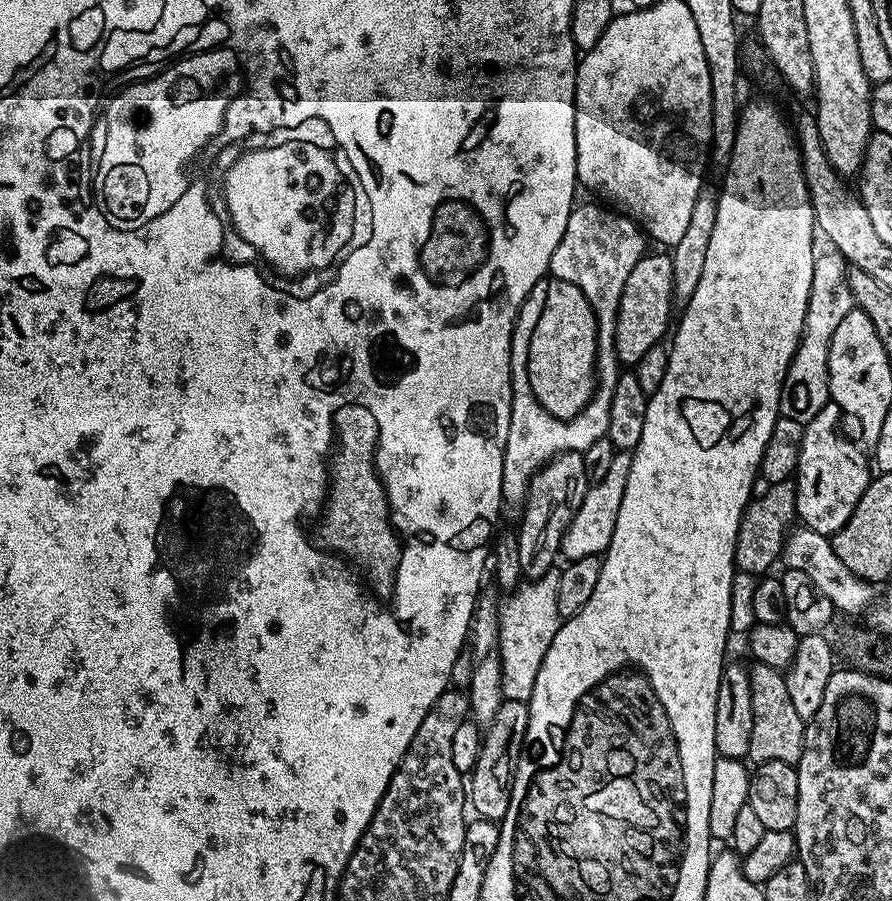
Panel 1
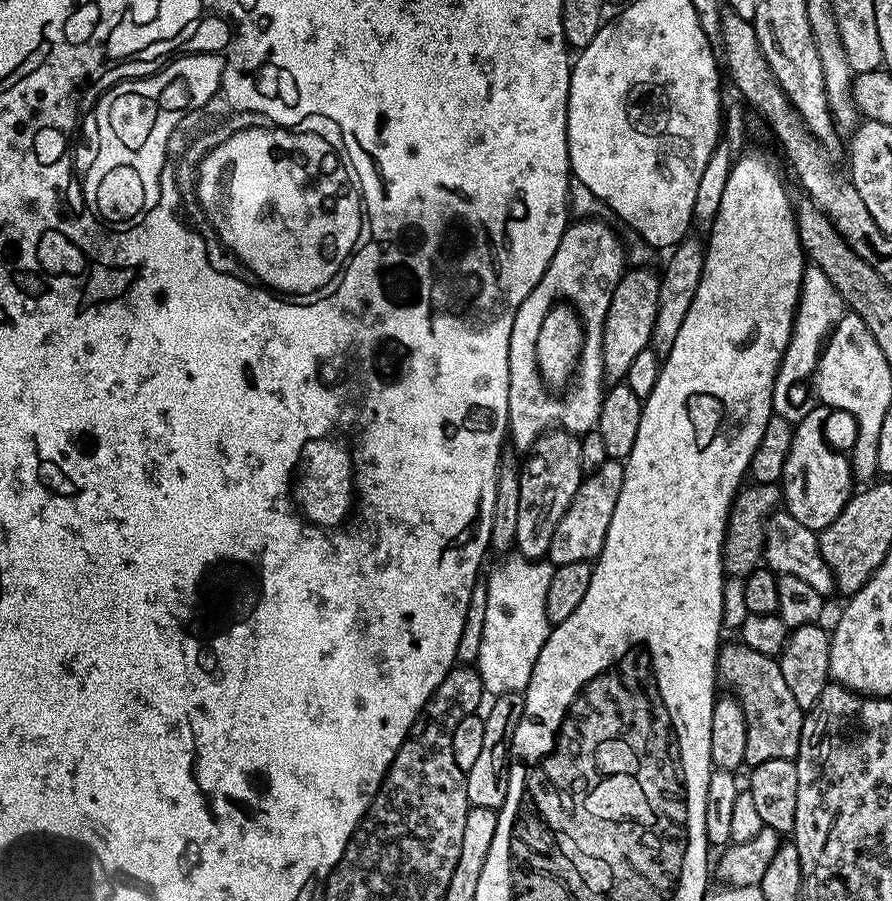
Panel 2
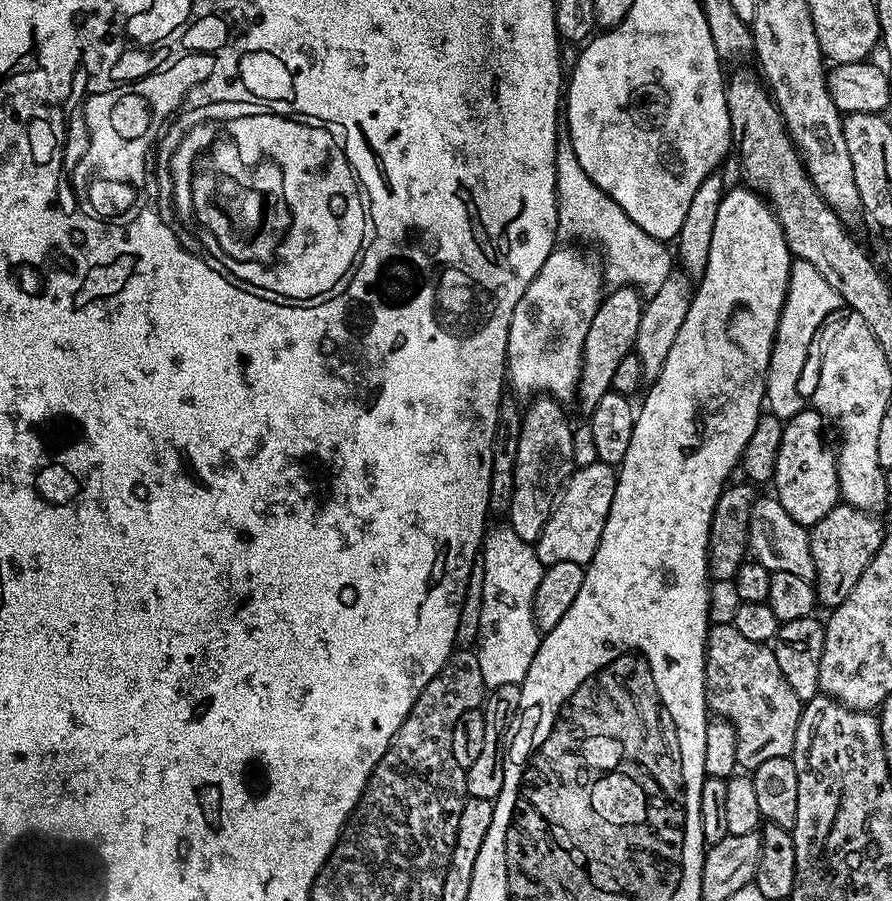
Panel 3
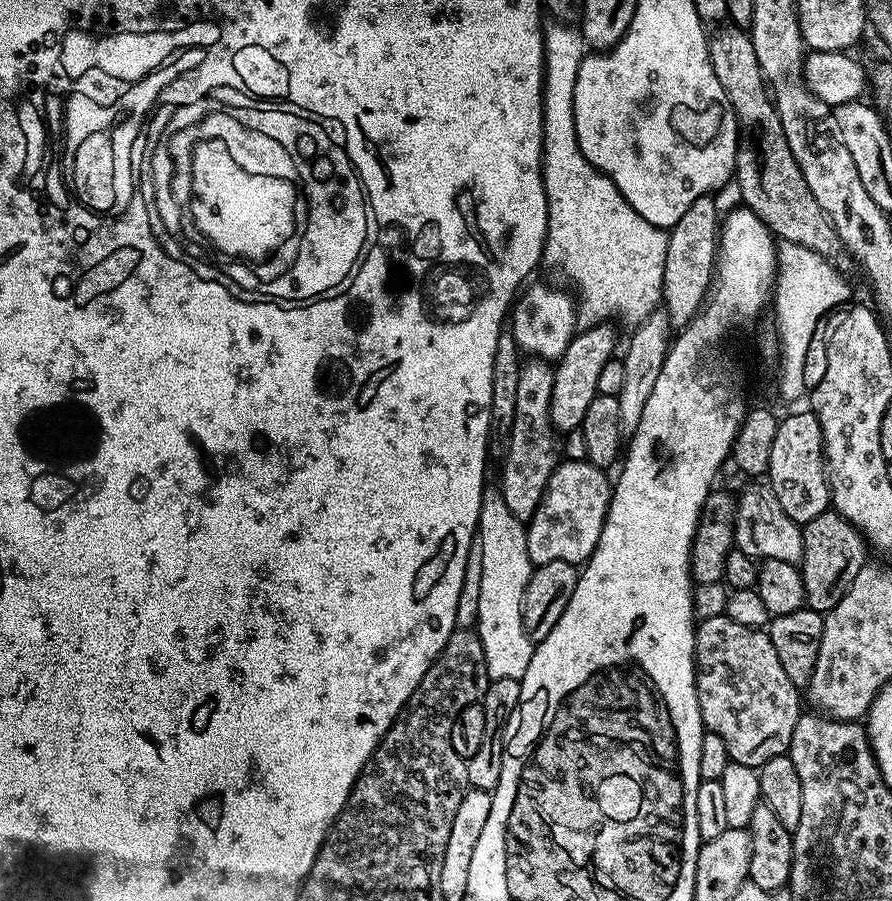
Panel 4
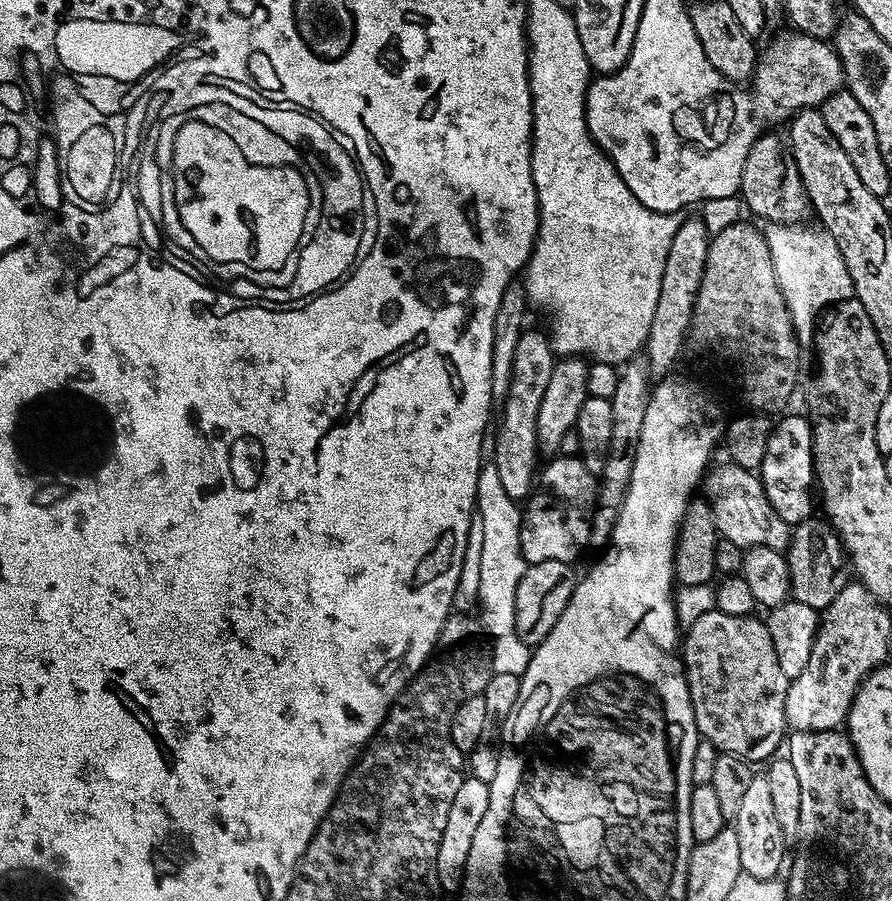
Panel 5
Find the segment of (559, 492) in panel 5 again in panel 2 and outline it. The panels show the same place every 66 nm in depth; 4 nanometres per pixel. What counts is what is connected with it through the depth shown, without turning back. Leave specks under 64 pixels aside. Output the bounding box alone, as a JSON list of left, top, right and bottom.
[547,459,625,566]

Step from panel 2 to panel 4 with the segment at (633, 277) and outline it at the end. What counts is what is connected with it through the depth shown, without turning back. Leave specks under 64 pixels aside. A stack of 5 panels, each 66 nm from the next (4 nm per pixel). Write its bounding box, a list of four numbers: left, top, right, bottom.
[550,323,616,433]

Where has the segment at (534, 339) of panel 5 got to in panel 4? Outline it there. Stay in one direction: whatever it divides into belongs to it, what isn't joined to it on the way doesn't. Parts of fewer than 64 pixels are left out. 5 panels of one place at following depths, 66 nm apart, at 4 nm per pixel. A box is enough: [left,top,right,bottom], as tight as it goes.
[498,358,562,522]

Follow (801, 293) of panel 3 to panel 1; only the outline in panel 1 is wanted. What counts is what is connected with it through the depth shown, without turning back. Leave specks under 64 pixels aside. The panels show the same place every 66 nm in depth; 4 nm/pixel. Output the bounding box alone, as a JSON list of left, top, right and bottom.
[780,250,854,425]

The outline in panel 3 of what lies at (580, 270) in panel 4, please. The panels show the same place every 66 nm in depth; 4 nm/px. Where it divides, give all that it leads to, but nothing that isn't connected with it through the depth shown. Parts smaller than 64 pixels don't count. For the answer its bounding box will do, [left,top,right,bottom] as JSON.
[556,138,674,298]

